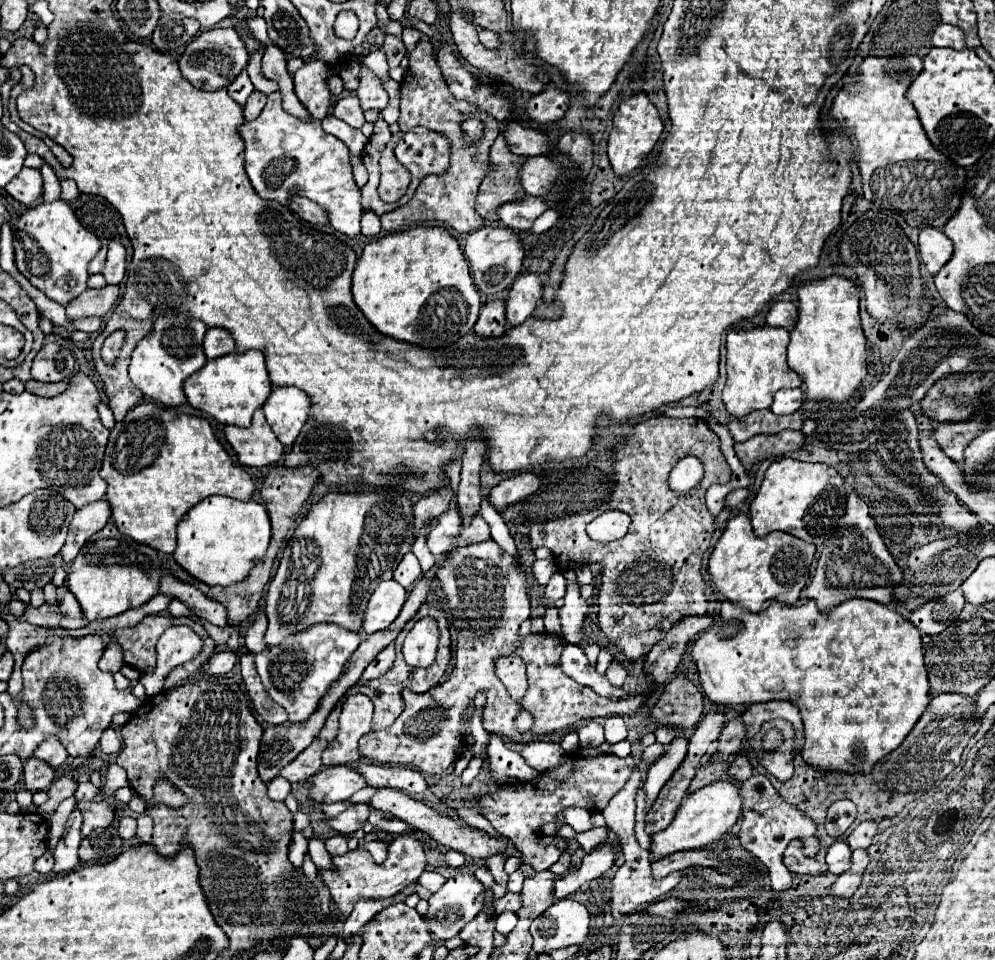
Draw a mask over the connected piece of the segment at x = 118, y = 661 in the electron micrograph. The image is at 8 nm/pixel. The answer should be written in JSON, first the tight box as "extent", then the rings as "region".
{"extent":[98,643,124,673],"region":[[[110,643],[98,663],[98,667],[102,671],[108,671],[108,673],[116,673],[120,671],[120,667],[124,665],[124,659],[122,659],[122,649],[116,645],[116,643]]]}

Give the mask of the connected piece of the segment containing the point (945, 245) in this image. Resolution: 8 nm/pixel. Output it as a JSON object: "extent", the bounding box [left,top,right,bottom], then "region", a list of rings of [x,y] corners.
{"extent":[918,227,952,275],"region":[[[922,227],[920,229],[920,239],[918,239],[918,251],[922,257],[924,267],[936,275],[944,263],[948,263],[948,259],[952,257],[952,241],[938,229],[934,227]]]}

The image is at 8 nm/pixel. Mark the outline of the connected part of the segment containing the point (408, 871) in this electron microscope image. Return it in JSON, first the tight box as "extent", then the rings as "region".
{"extent":[320,835,426,915],"region":[[[400,835],[388,845],[388,855],[380,865],[374,863],[372,855],[362,847],[358,847],[354,851],[348,851],[346,855],[334,857],[334,865],[338,867],[338,871],[320,871],[320,877],[324,879],[326,887],[330,889],[338,909],[344,915],[350,915],[356,901],[394,897],[404,887],[418,881],[418,877],[422,875],[422,871],[426,867],[426,857],[424,857],[422,843],[418,839],[414,839],[412,835]]]}

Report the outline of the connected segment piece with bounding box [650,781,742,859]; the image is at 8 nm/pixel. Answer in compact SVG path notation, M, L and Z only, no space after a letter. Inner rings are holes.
M716 781L708 787L702 787L694 793L690 793L682 805L676 811L674 821L660 833L650 835L650 853L660 859L676 851L686 849L700 849L706 847L718 839L722 839L730 827L738 821L742 811L742 797L738 793L738 787L732 781Z

